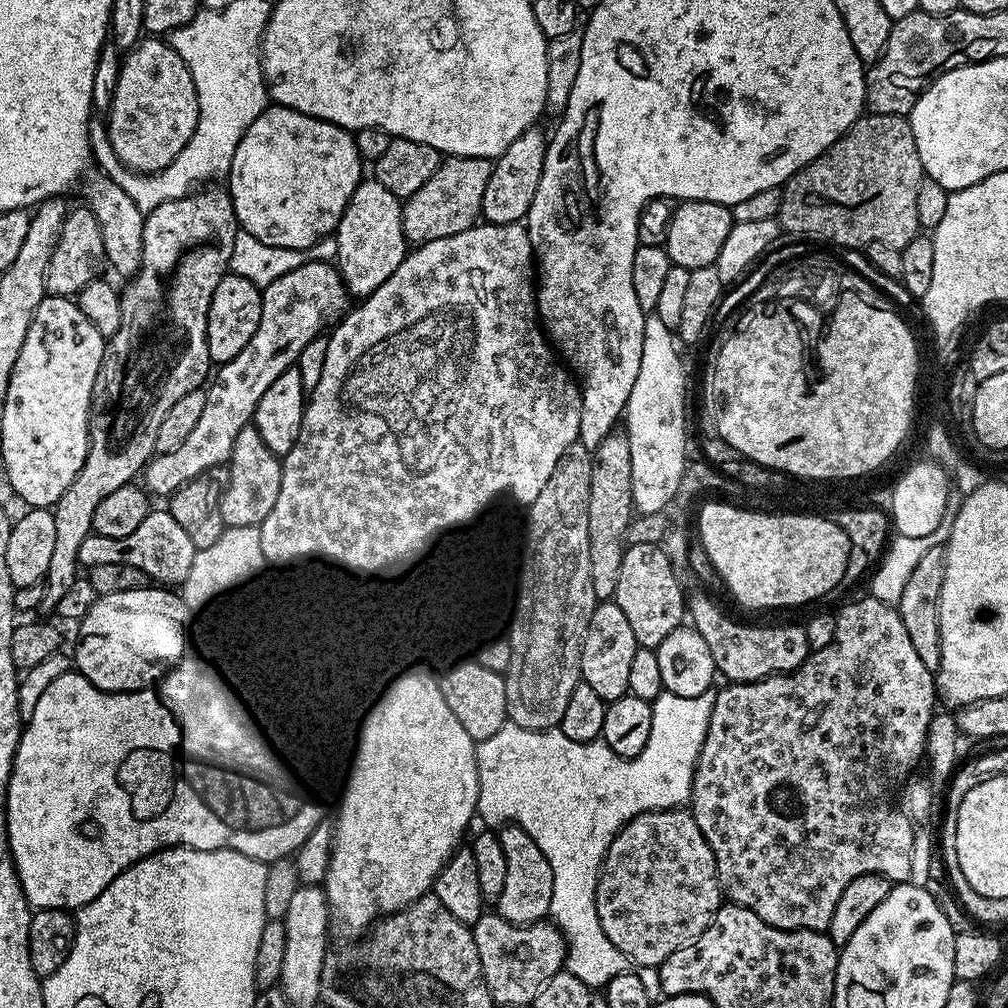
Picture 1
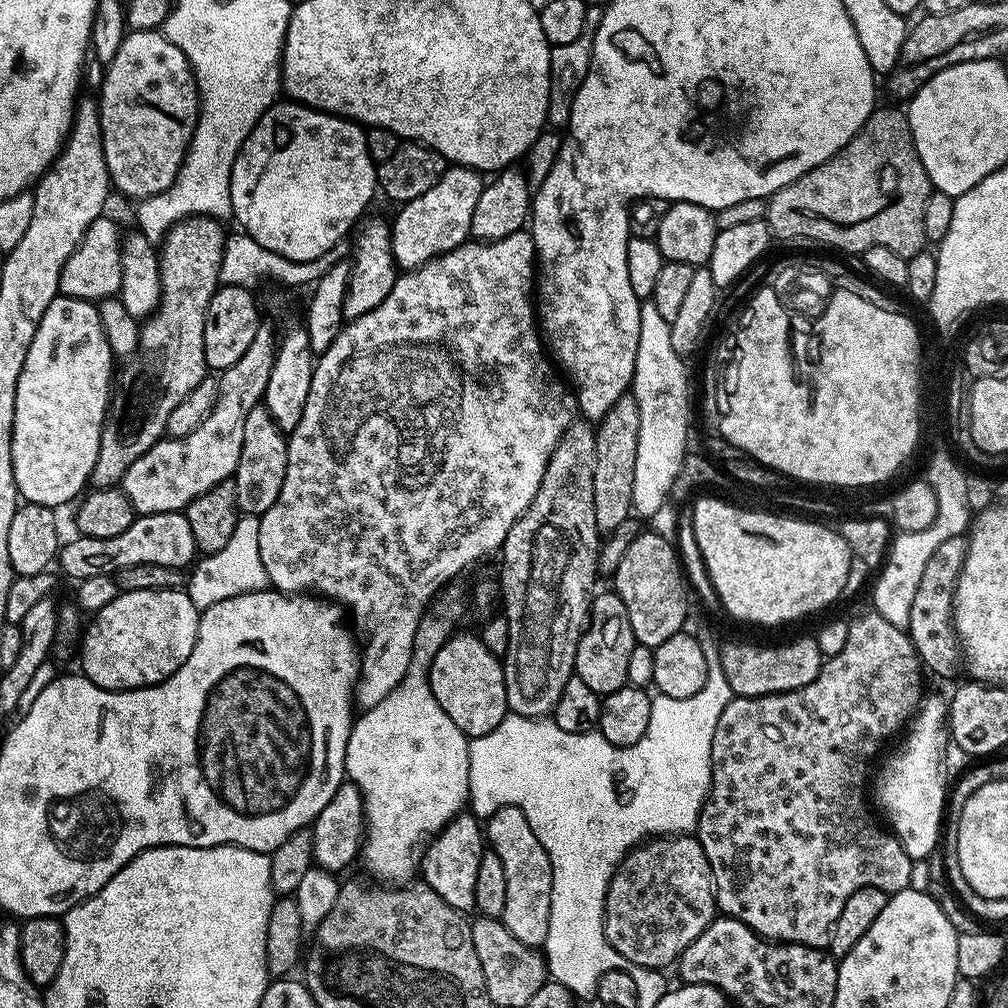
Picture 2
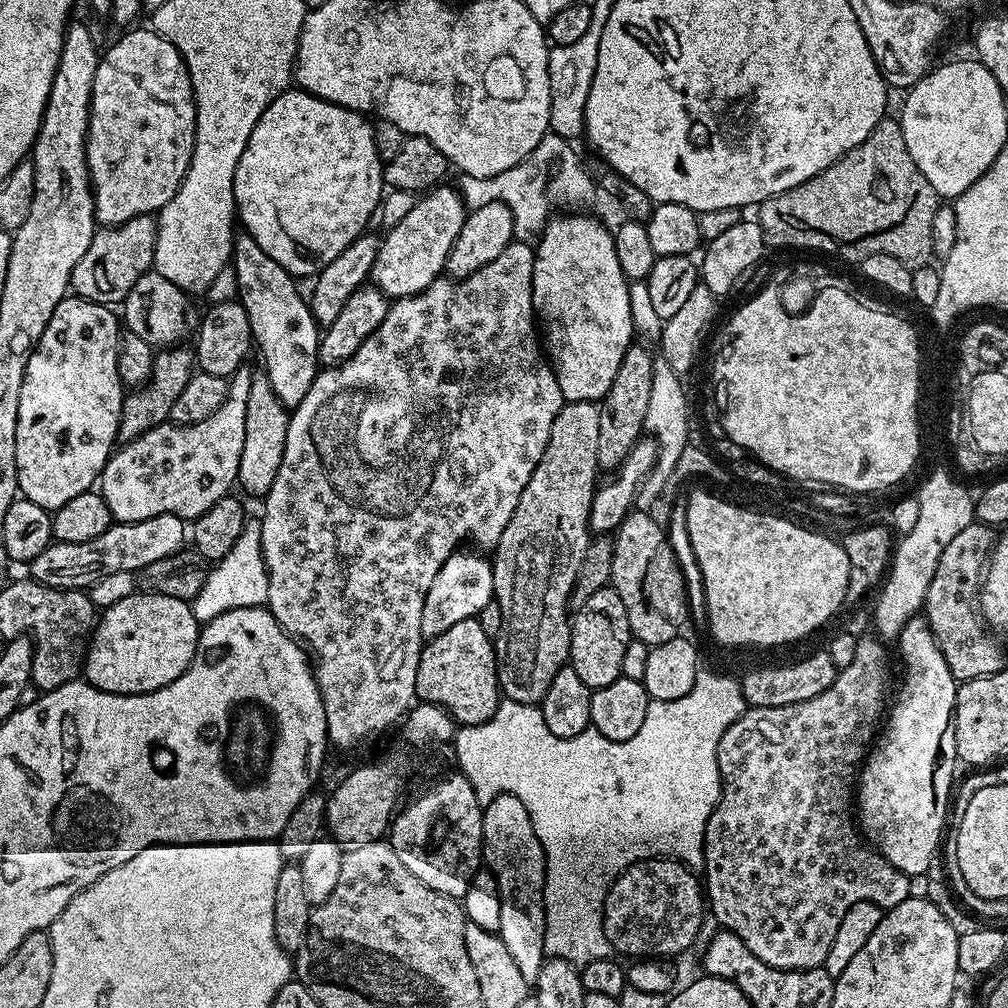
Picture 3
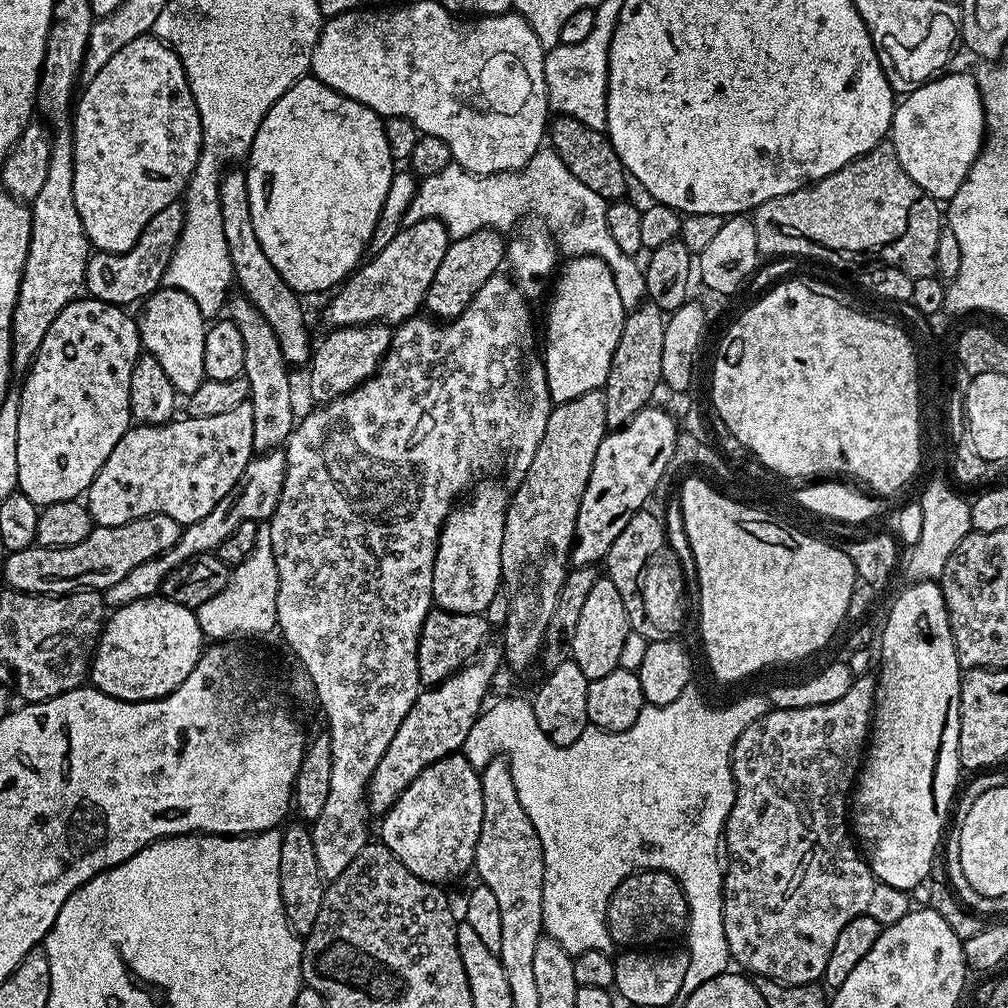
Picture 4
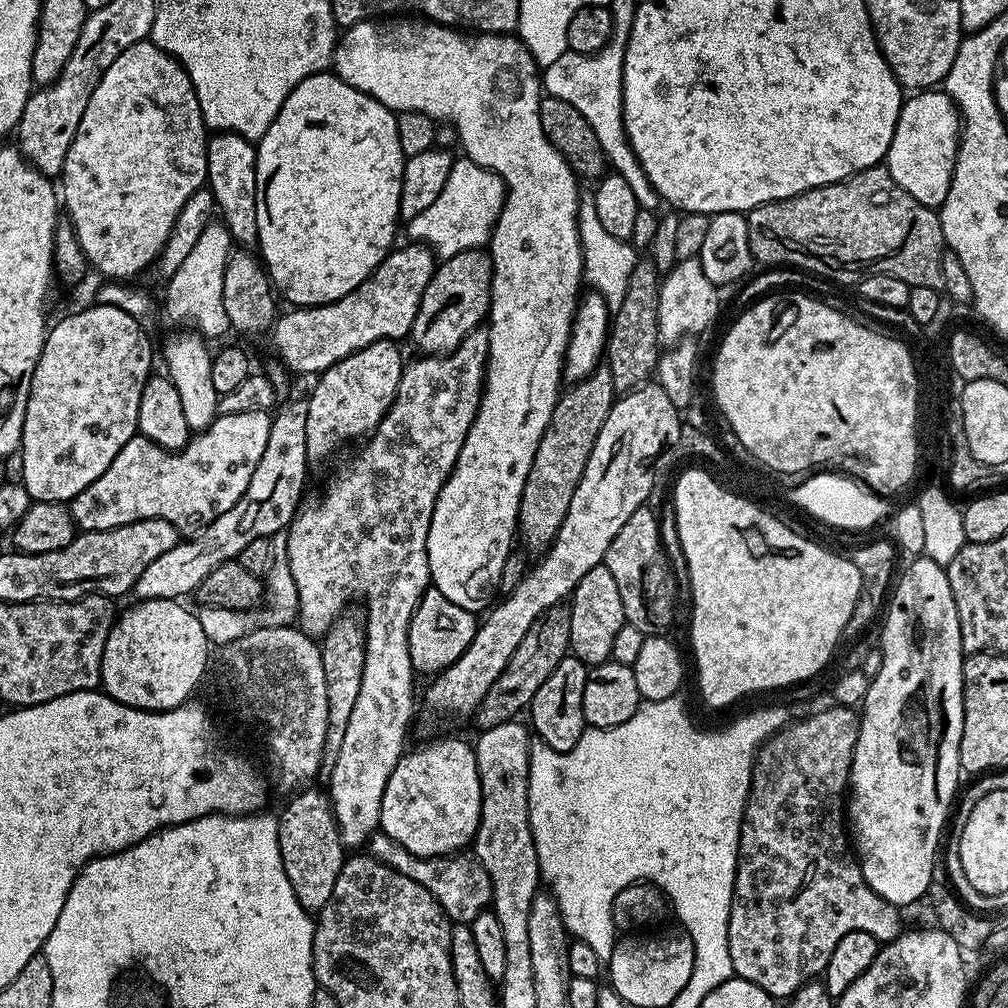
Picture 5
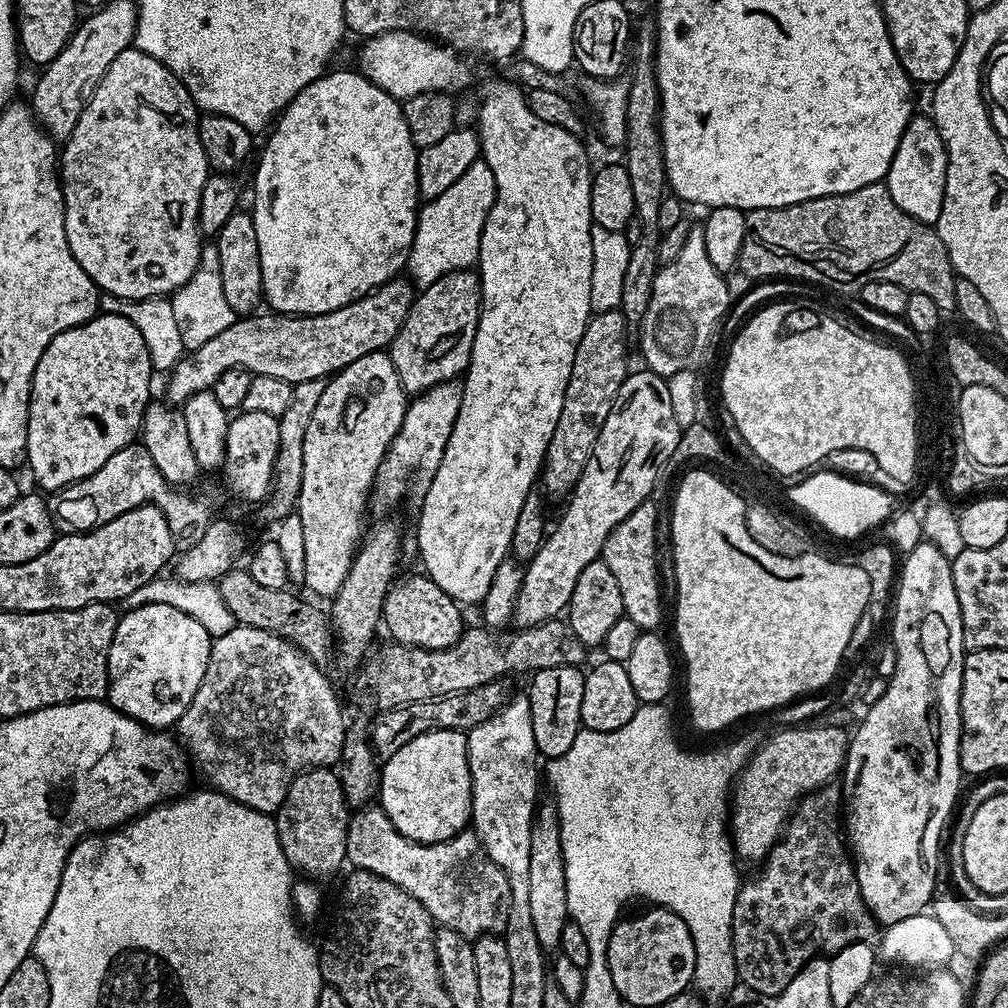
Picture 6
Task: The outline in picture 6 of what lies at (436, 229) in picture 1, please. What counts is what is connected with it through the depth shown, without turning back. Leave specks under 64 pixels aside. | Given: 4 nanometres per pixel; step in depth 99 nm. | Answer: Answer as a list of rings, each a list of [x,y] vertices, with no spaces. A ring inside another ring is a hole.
[[[397,278],[326,314],[253,314],[233,319],[222,334],[191,349],[173,365],[168,376],[167,399],[173,405],[183,405],[196,392],[209,391],[212,384],[218,382],[218,377],[231,368],[245,368],[253,376],[270,374],[293,385],[310,379],[331,377],[350,366],[350,362],[358,362],[358,358],[366,354],[387,349],[402,322],[406,322],[413,299],[413,285],[407,279]]]

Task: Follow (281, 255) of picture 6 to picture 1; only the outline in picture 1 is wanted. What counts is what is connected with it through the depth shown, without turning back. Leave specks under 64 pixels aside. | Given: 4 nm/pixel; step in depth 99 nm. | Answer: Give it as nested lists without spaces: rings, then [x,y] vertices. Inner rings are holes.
[[[269,106],[242,134],[238,150],[234,150],[232,165],[226,177],[226,191],[232,198],[236,223],[267,246],[302,250],[312,248],[324,236],[336,231],[338,222],[359,186],[362,161],[356,137],[347,128],[302,114],[293,108]]]

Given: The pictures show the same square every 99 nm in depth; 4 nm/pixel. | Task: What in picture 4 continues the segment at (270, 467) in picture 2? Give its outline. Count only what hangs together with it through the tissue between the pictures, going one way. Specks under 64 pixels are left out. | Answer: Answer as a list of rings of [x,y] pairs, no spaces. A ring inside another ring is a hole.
[[[243,294],[233,295],[227,301],[226,316],[242,333],[243,376],[248,379],[248,399],[254,410],[254,449],[260,454],[279,449],[294,427],[292,411],[296,404],[292,401],[292,380],[288,377],[290,365],[284,361],[278,338],[274,338],[274,330],[270,330],[270,322],[266,322],[262,310],[258,310],[254,302],[250,302]]]

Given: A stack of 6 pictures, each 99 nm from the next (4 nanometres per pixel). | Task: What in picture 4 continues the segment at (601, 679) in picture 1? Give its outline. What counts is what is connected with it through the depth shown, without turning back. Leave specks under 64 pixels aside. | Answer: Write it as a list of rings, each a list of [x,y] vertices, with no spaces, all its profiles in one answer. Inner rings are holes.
[[[597,578],[594,588],[582,605],[582,615],[578,618],[578,626],[574,630],[574,642],[570,658],[586,674],[588,680],[603,678],[610,670],[620,667],[618,657],[622,654],[622,642],[626,642],[629,632],[626,606],[622,606],[622,594],[618,594],[618,586],[607,578]]]

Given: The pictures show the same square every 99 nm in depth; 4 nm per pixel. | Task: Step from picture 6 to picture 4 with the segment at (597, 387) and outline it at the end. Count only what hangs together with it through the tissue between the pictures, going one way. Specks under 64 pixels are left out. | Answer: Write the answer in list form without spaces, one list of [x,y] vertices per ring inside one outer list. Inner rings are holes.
[[[603,391],[582,394],[582,398],[555,405],[546,422],[546,434],[542,434],[542,442],[538,442],[538,450],[534,450],[534,462],[530,462],[530,470],[526,470],[522,482],[515,485],[511,493],[508,513],[504,516],[500,578],[502,589],[509,596],[509,616],[502,627],[504,664],[516,672],[526,671],[535,660],[537,663],[541,659],[546,626],[550,623],[550,614],[554,614],[558,590],[562,590],[562,582],[570,571],[580,499],[586,482],[590,482],[590,470],[594,470],[594,454],[598,454],[598,446],[608,431]]]

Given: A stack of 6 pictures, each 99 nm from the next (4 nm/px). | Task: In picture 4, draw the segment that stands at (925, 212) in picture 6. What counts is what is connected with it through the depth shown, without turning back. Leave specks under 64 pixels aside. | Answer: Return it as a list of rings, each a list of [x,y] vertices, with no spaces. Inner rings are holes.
[[[951,72],[927,80],[918,86],[918,90],[907,93],[892,113],[890,129],[890,143],[898,154],[898,162],[902,162],[902,170],[906,170],[906,174],[910,174],[910,178],[914,178],[914,182],[918,182],[918,186],[922,186],[922,190],[926,190],[926,194],[938,202],[947,202],[954,194],[958,194],[958,186],[962,186],[966,174],[970,174],[970,166],[974,166],[986,135],[984,100],[976,85],[975,75]]]

